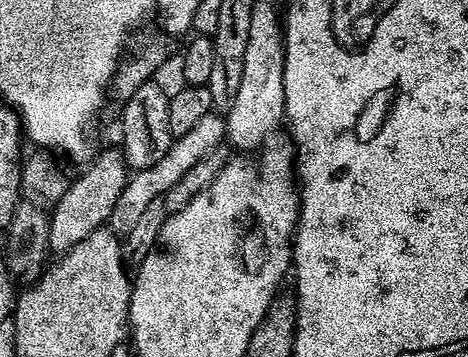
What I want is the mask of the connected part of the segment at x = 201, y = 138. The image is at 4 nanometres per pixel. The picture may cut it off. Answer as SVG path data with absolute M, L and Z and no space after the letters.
M210 111L197 121L197 124L185 135L176 137L170 148L159 162L153 167L134 171L126 181L124 189L120 192L116 204L112 208L109 219L110 227L119 234L125 234L137 224L146 207L159 197L162 197L169 188L173 187L186 172L189 172L196 162L219 146L225 140L225 119L217 112Z

